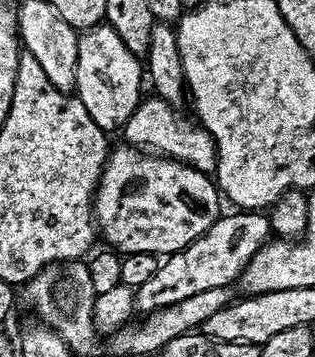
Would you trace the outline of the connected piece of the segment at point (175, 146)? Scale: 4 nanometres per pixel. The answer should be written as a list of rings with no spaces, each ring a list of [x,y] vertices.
[[[157,96],[143,97],[142,101],[128,116],[125,126],[122,127],[121,137],[131,146],[138,147],[143,152],[157,154],[164,158],[173,158],[176,162],[183,162],[186,166],[213,175],[218,169],[218,149],[214,147],[214,141],[201,125],[193,121],[185,122],[178,115],[179,111],[163,98]]]

